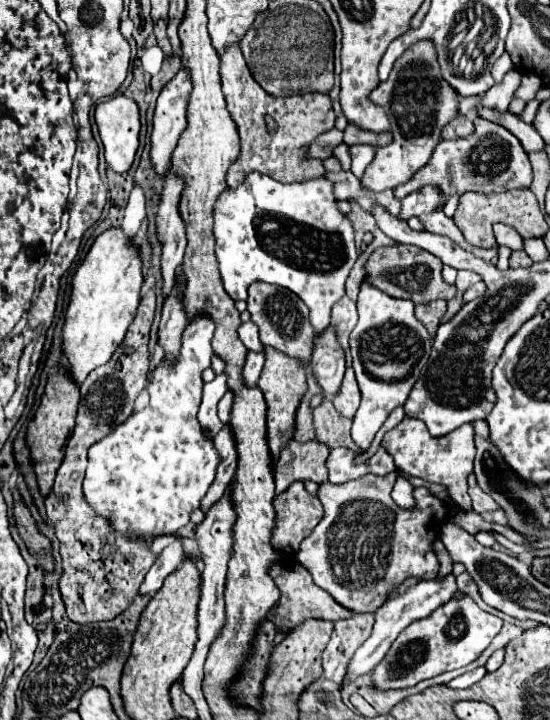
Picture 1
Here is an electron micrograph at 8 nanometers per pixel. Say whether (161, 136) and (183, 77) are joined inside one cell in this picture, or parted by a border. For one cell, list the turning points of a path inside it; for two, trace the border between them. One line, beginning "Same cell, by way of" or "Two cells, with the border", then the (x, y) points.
Same cell, by way of (167, 126), (171, 86)

